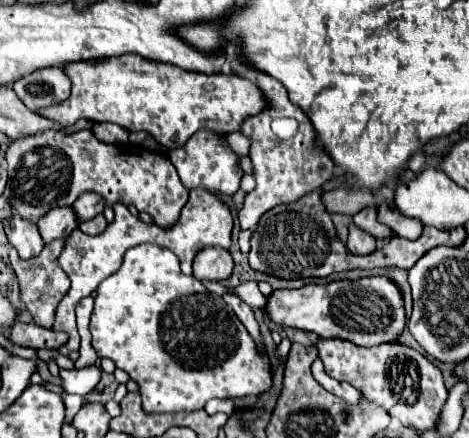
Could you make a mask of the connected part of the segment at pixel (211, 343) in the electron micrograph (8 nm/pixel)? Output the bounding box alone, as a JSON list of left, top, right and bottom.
[90,245,272,413]

